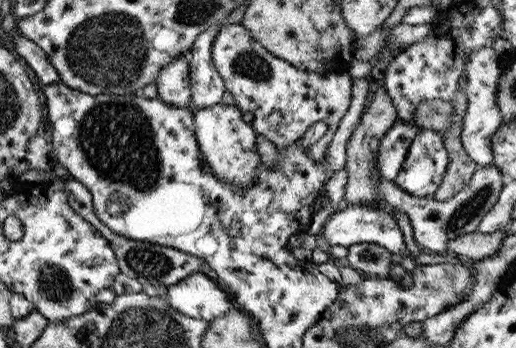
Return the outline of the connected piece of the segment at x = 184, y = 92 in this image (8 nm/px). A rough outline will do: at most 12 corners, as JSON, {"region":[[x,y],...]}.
{"region":[[192,49],[163,66],[157,97],[190,107]]}

